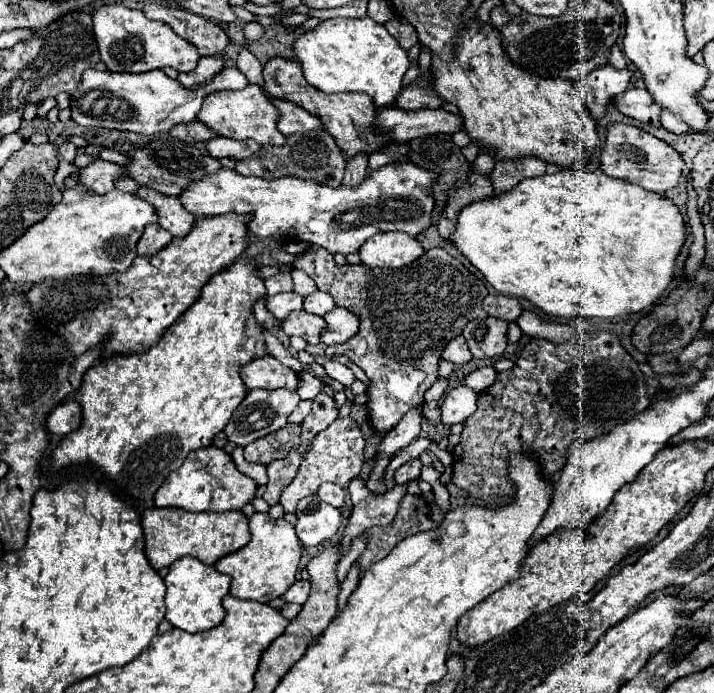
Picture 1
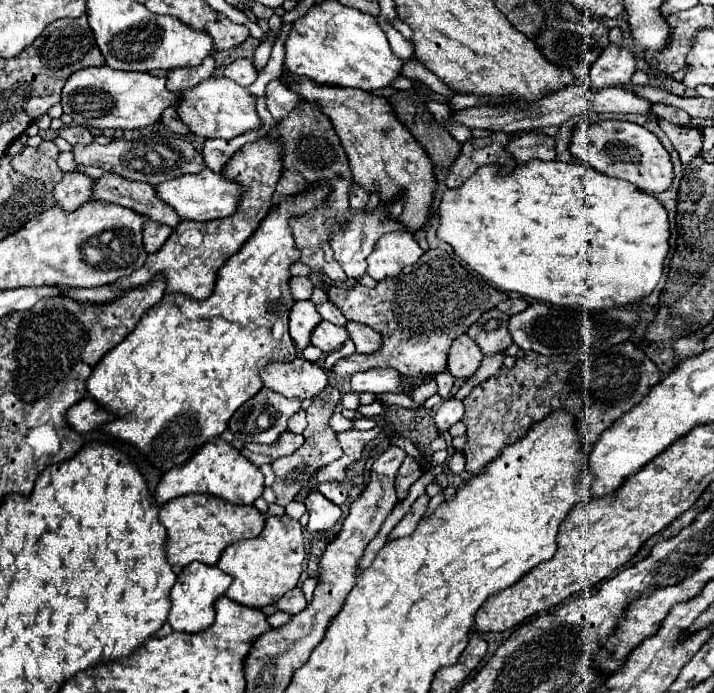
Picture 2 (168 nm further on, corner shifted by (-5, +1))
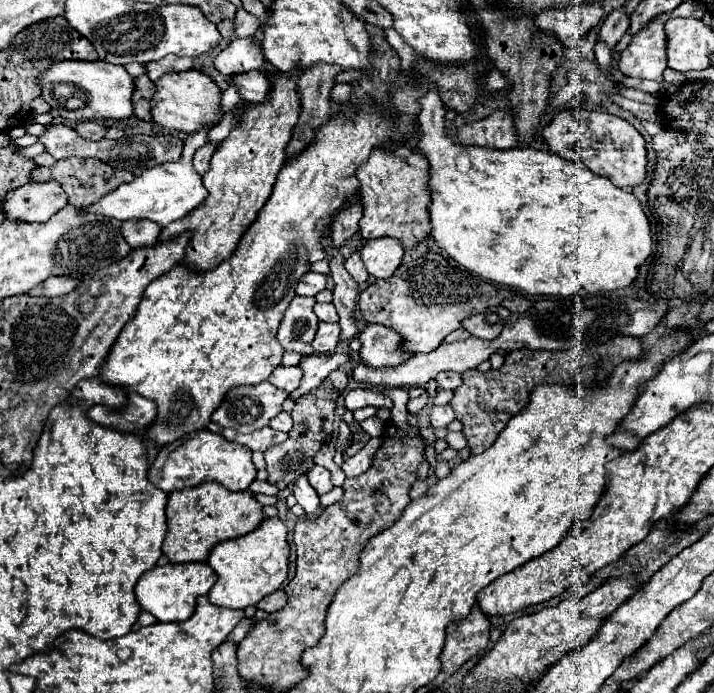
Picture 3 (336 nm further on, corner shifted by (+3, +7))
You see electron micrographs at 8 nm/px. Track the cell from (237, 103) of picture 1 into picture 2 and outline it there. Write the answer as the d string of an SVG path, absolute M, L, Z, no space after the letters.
M209 78L205 82L199 82L195 88L185 90L183 94L185 94L185 102L177 108L177 114L197 136L235 138L239 134L261 128L261 120L259 120L257 108L255 108L257 98L247 88L237 86L233 80Z

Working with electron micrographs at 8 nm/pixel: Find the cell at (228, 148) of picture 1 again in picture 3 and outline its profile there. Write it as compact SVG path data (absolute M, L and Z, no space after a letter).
M203 144L203 146L195 152L195 156L193 156L193 166L195 166L197 174L203 176L203 174L209 170L209 162L211 162L213 152L215 152L215 144Z

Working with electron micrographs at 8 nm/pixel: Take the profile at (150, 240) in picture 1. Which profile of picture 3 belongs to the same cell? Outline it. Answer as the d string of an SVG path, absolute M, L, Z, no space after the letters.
M127 220L121 228L121 234L131 248L153 244L159 238L159 232L161 232L161 226L153 224L151 220Z

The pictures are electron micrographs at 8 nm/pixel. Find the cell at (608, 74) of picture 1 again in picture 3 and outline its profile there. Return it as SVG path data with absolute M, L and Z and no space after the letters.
M619 6L603 20L599 40L607 42L607 46L613 48L619 42L619 38L627 32L627 28L629 28L629 16L625 14L625 8Z

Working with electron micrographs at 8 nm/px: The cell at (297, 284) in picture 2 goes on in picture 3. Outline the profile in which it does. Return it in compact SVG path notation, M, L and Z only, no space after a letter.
M309 272L309 274L305 274L305 278L299 282L297 294L299 294L299 296L315 296L315 294L319 294L321 290L325 290L325 286L327 286L327 276Z

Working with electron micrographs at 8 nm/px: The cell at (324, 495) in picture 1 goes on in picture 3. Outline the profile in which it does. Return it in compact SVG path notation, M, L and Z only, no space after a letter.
M313 466L309 472L307 472L307 478L309 478L309 484L317 490L317 494L327 494L333 490L333 484L331 484L331 474L327 468L323 466Z

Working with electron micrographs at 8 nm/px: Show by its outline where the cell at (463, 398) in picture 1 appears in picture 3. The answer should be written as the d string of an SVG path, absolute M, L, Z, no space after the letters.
M449 404L447 406L433 406L431 414L429 414L429 420L431 420L433 428L445 428L449 422L455 420L455 412Z

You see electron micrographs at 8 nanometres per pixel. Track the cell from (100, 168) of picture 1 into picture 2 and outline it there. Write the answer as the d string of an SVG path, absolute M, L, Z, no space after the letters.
M67 172L53 190L57 204L67 212L77 210L91 198L93 182L95 180L83 172Z

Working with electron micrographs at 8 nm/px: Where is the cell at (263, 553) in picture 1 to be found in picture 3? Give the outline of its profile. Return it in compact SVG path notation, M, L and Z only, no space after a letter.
M265 518L263 524L235 540L227 540L217 544L207 564L217 574L217 582L207 592L209 602L225 608L247 608L255 606L265 596L273 594L281 588L287 578L287 562L289 562L289 544L287 544L287 526L279 518Z

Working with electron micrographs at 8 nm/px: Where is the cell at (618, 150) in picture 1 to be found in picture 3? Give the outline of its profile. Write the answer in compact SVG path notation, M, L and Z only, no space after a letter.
M585 108L561 110L553 116L551 124L543 128L543 138L551 152L587 166L593 174L609 178L615 186L633 188L645 180L647 166L645 140L629 122L625 122L619 116L593 112Z

